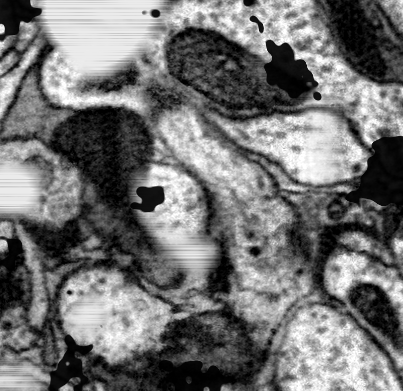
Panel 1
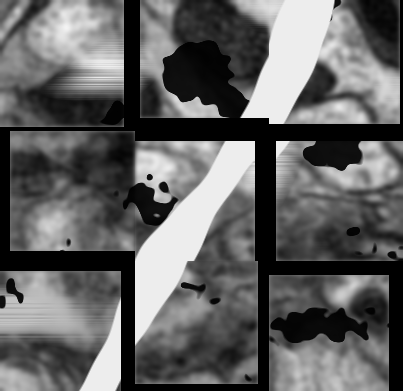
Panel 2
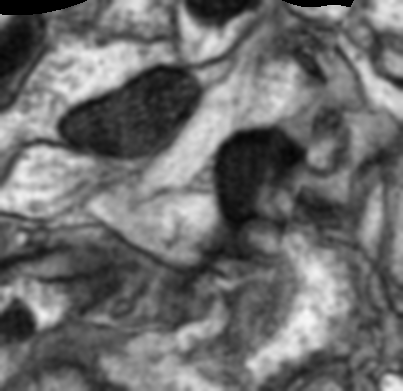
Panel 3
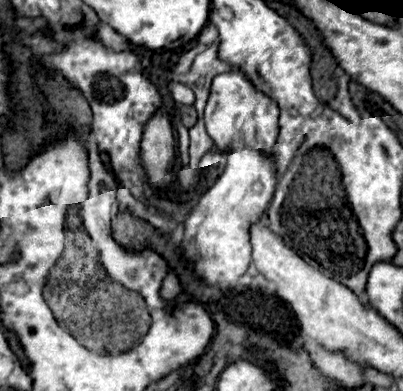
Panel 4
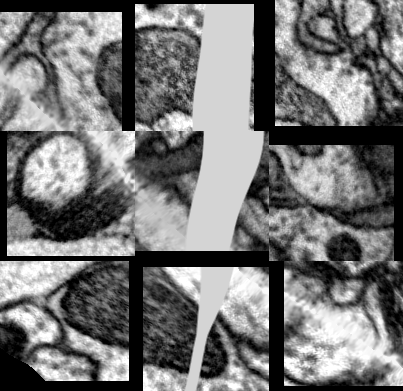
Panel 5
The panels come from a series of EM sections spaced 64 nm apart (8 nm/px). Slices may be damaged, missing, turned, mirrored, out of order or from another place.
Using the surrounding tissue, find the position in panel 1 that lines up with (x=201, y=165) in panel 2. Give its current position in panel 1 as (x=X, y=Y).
(x=221, y=178)

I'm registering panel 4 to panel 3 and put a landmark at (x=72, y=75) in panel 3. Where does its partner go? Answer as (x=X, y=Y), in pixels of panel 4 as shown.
(x=371, y=160)

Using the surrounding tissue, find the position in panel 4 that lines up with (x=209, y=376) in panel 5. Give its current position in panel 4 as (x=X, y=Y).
(x=332, y=156)

